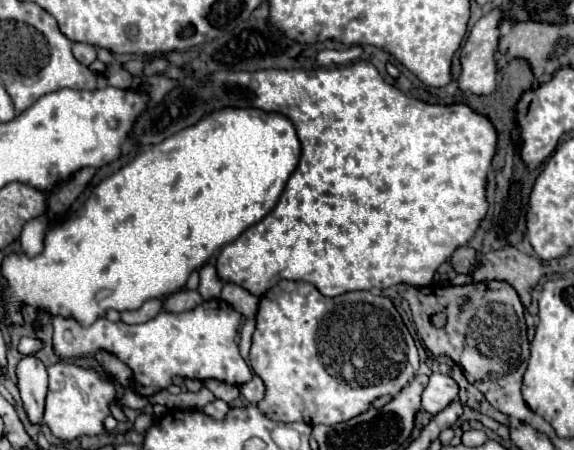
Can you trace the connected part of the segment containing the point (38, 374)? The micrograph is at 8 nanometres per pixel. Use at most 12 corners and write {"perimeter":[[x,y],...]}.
{"perimeter":[[36,356],[18,362],[18,388],[28,420],[40,424],[48,388]]}

